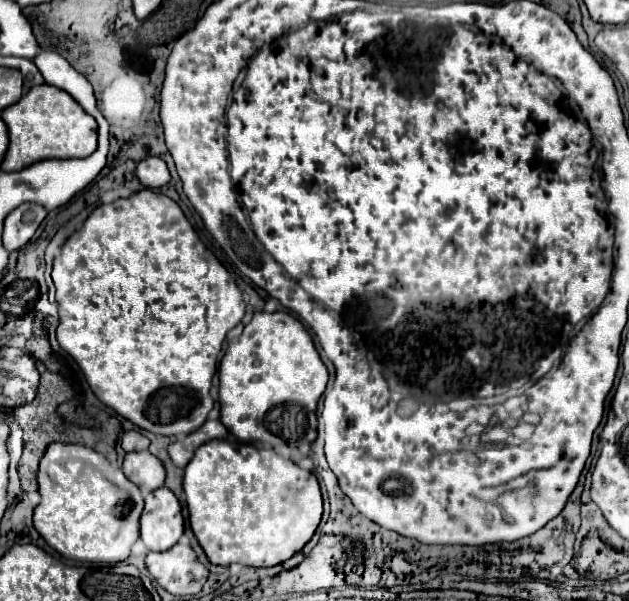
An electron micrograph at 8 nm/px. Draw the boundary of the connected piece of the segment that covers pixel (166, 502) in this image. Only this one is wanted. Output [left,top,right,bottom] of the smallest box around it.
[141,487,185,551]

